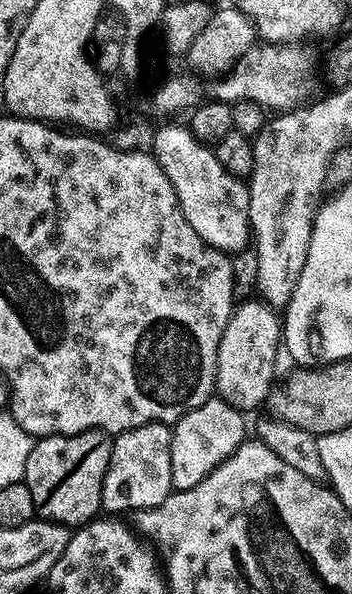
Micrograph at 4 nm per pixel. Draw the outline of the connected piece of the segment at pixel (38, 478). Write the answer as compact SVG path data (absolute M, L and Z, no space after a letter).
M105 430L52 434L37 439L28 456L26 477L39 519L77 528L94 521L102 510L102 485L114 443Z

